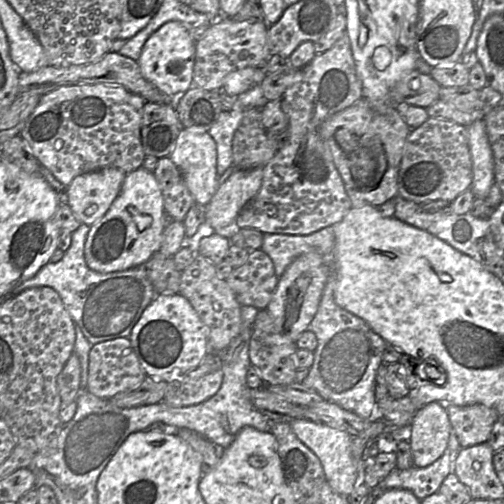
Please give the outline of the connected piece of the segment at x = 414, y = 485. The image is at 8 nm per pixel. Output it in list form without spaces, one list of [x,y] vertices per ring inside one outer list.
[[[447,448],[439,459],[427,467],[419,468],[413,465],[406,470],[395,468],[376,488],[409,490],[423,500],[439,492],[445,478],[453,473],[456,454],[457,452],[450,452]]]

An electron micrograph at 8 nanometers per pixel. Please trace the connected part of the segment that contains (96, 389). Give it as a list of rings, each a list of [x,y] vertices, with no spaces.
[[[127,337],[116,338],[93,345],[89,354],[87,390],[101,399],[115,395],[140,385],[146,374]]]

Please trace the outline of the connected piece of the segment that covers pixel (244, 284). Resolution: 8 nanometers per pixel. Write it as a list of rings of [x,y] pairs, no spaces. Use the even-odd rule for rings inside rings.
[[[262,250],[250,251],[247,261],[226,279],[241,306],[267,309],[279,277],[272,259]]]

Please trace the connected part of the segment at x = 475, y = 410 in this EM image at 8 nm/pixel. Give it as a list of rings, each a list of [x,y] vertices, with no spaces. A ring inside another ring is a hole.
[[[482,404],[444,406],[448,412],[461,448],[467,448],[488,441],[499,414],[493,408]]]

